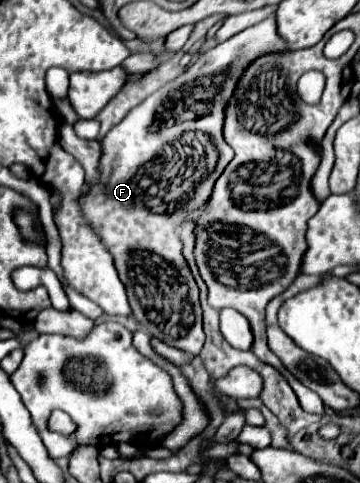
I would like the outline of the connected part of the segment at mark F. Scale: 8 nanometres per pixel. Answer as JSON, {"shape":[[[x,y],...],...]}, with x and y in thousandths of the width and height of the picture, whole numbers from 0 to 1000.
{"shape":[[[747,35],[608,89],[603,97],[569,106],[542,135],[531,135],[486,168],[453,176],[442,188],[414,197],[392,217],[364,226],[358,238],[281,288],[286,325],[275,329],[275,354],[292,354],[281,354],[269,383],[253,383],[219,408],[231,449],[247,458],[253,474],[275,487],[281,503],[319,536],[319,557],[331,565],[336,586],[353,598],[369,656],[386,669],[397,669],[414,694],[447,702],[475,718],[525,727],[531,735],[553,735],[569,706],[569,689],[558,677],[553,598],[503,528],[492,462],[519,453],[519,441],[531,433],[553,433],[581,412],[592,379],[608,371],[619,350],[647,329],[647,308],[625,296],[614,263],[619,226],[675,143],[731,110],[792,101],[797,93],[769,77],[764,39]]]}

